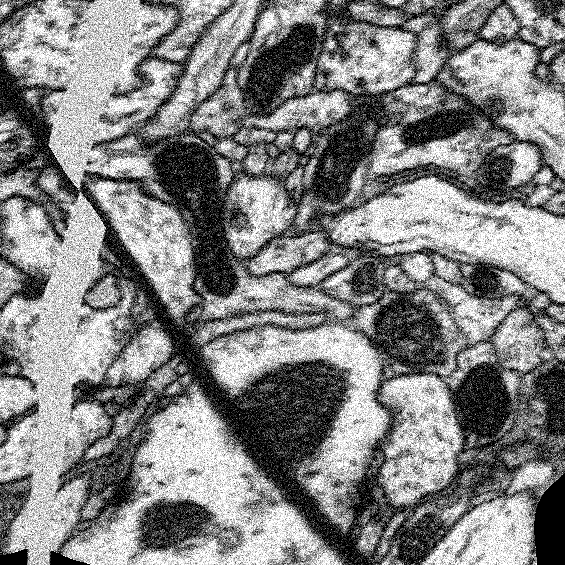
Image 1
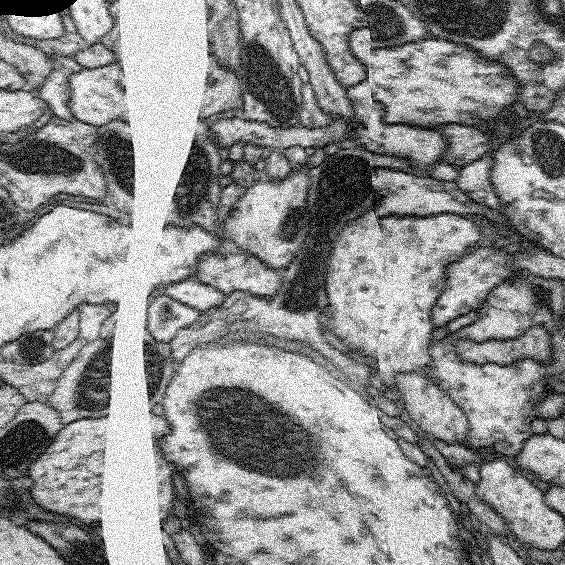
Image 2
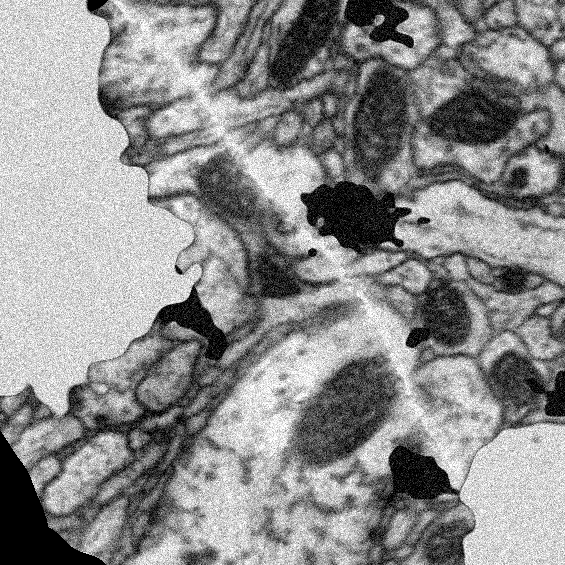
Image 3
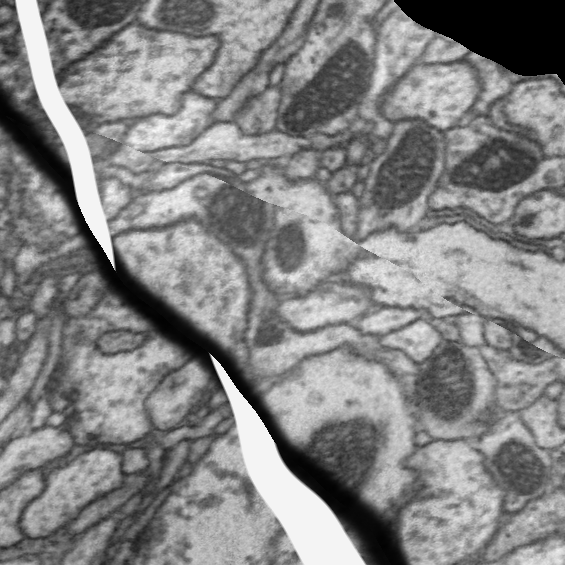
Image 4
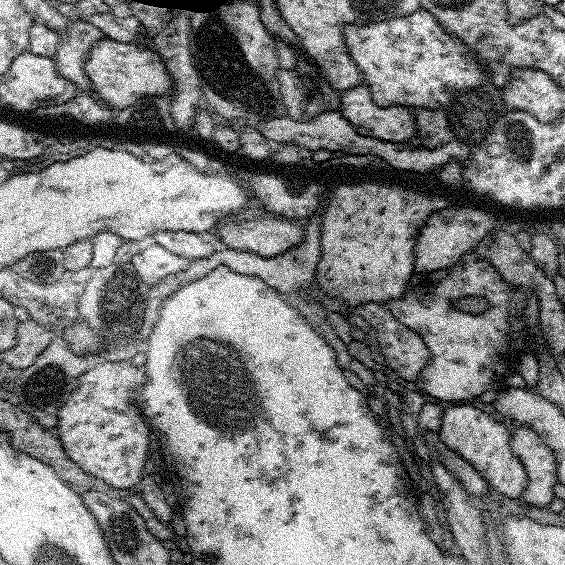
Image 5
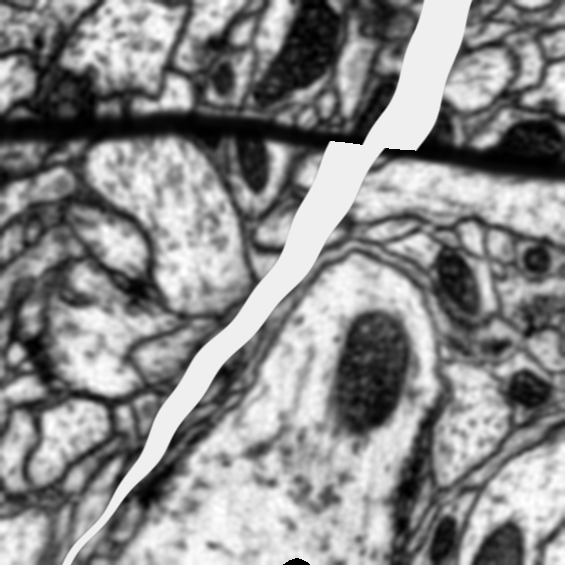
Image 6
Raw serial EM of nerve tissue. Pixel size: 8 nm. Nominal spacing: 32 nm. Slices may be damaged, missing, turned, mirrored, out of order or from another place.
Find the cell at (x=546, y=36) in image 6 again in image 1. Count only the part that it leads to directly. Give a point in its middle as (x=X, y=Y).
(x=502, y=28)

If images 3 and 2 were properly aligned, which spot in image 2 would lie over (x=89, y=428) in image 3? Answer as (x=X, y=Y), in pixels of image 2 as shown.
(x=515, y=453)

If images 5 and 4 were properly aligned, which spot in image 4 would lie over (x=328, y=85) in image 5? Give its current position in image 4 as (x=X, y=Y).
(x=231, y=94)

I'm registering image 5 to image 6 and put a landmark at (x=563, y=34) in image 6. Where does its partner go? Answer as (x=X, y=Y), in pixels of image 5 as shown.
(x=36, y=28)

